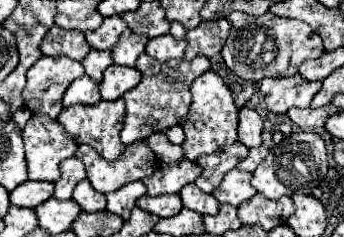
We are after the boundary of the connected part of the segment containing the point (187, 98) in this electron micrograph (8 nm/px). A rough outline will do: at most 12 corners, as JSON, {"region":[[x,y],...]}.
{"region":[[208,57],[136,61],[124,93],[124,145],[178,125]]}

